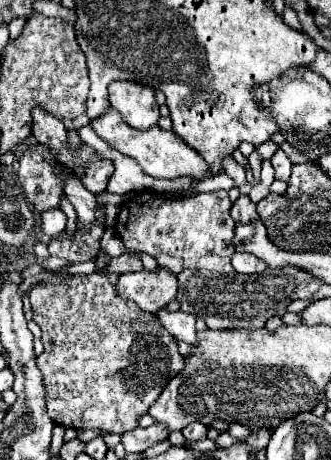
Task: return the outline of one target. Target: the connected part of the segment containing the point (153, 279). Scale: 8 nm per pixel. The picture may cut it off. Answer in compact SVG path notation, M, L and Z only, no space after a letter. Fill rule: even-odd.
M147 269L137 273L121 273L117 281L117 293L123 299L137 303L147 313L165 309L177 295L177 277L165 269L151 273Z

